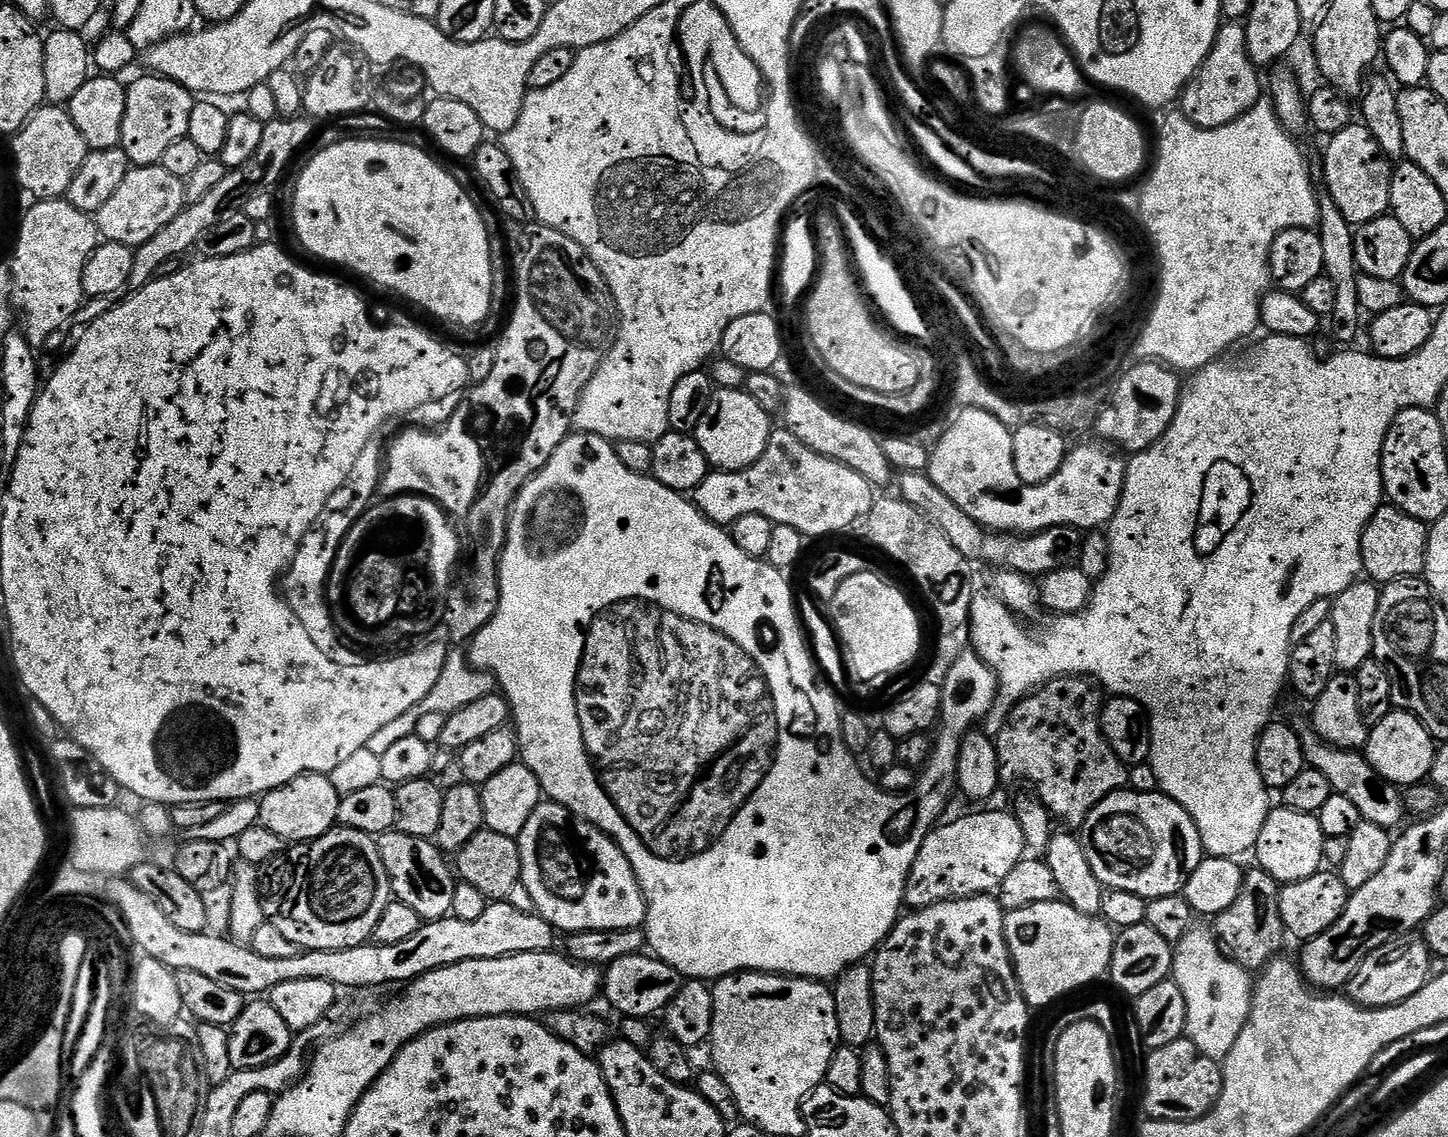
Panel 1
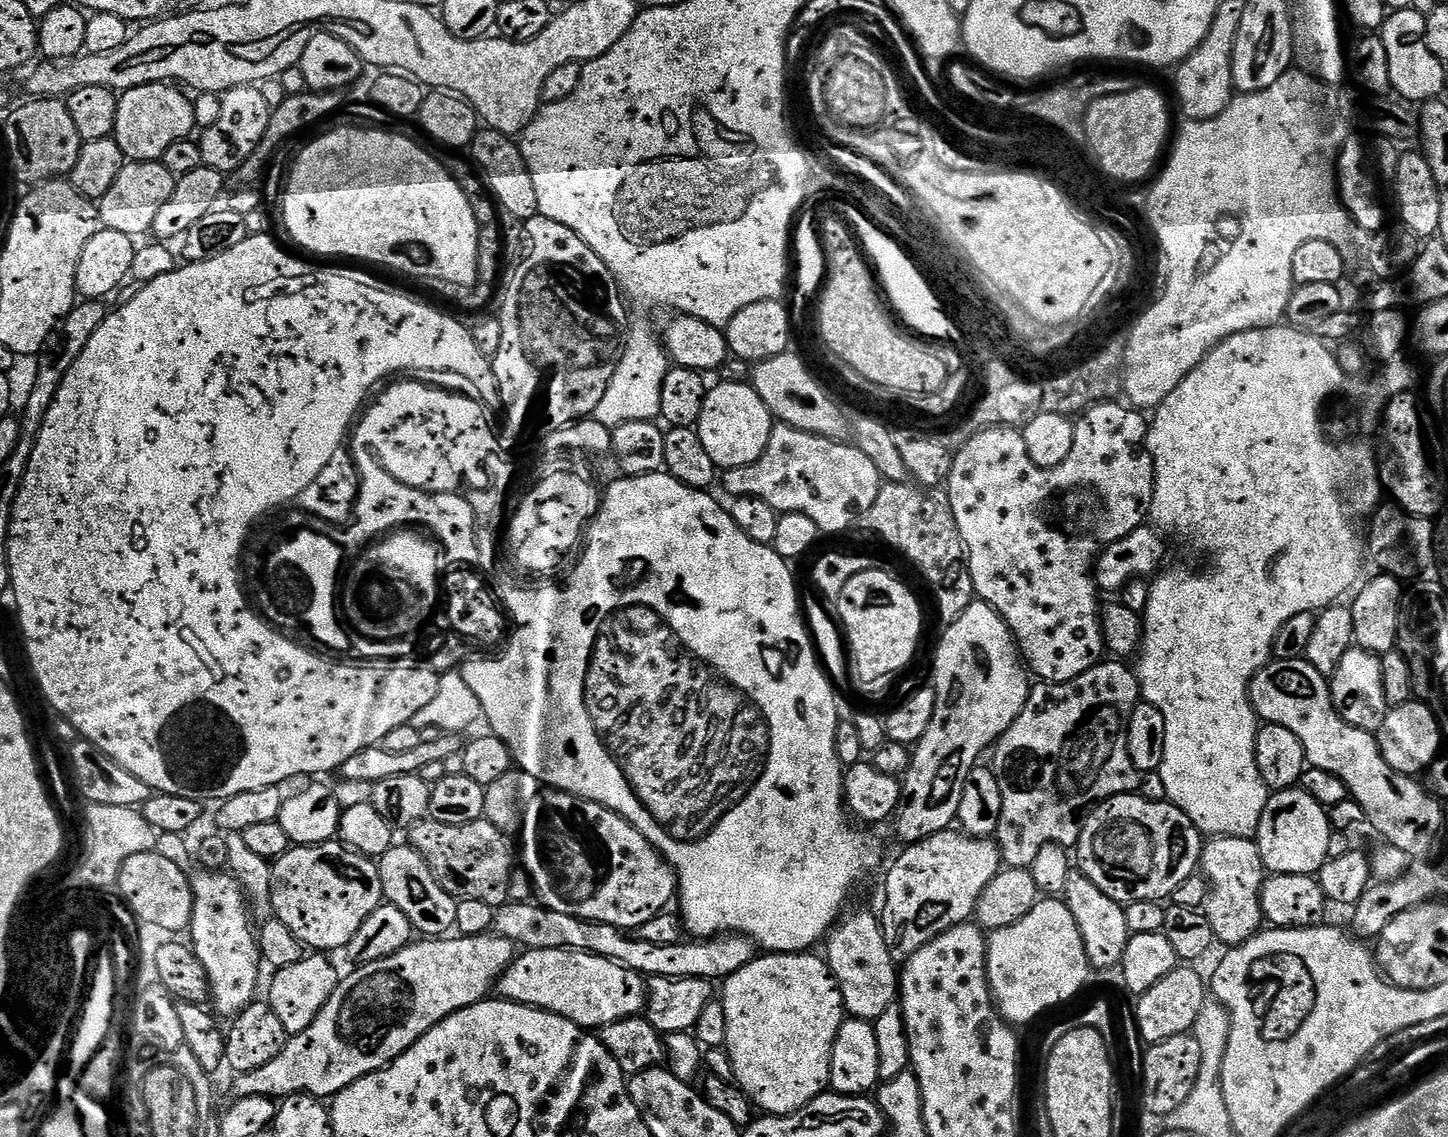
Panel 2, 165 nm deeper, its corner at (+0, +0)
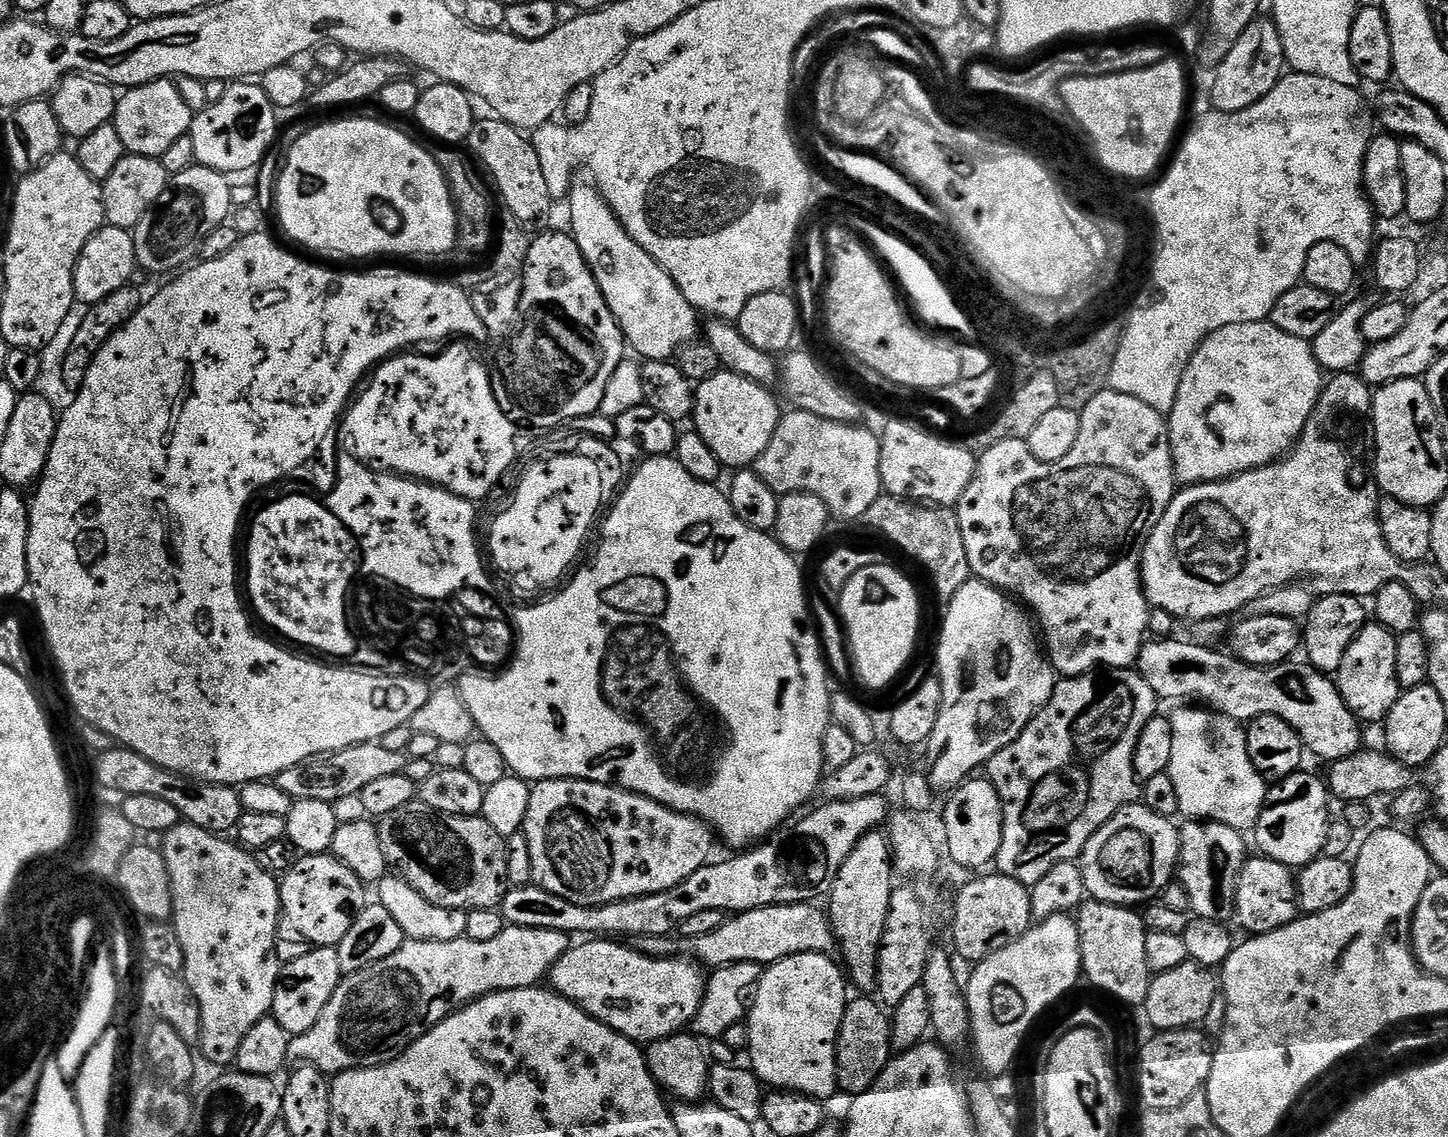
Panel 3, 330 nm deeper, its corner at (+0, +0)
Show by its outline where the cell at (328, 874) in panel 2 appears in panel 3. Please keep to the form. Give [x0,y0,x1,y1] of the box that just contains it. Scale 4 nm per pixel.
[280,854,369,948]

